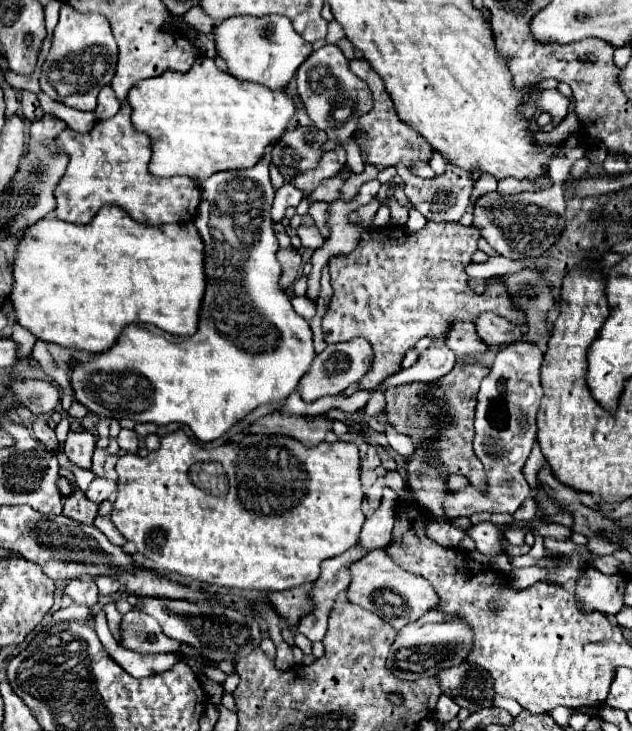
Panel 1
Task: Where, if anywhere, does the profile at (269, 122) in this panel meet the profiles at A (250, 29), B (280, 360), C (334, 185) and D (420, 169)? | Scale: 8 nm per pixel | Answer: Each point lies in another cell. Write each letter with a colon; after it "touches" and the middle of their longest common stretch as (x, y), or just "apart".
A: touches (255, 82)
B: touches (229, 169)
C: apart
D: apart

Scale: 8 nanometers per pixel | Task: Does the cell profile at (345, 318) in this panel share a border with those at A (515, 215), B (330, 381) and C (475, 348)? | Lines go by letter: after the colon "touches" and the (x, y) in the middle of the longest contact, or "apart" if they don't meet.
A: touches (478, 230)
B: touches (372, 350)
C: touches (458, 321)

